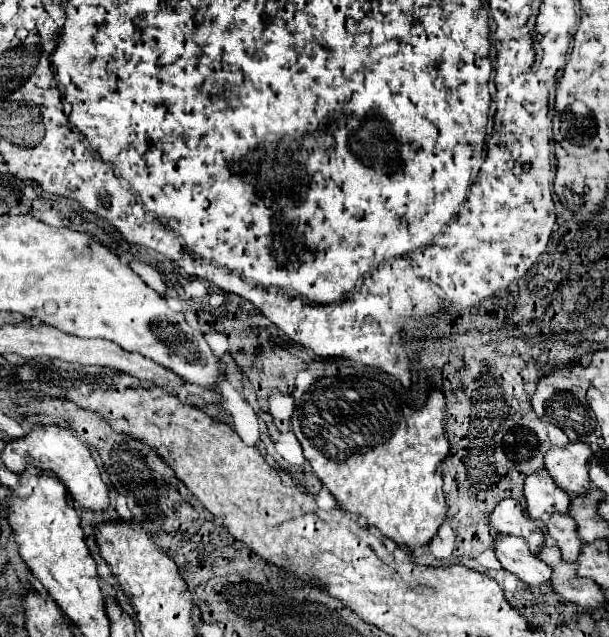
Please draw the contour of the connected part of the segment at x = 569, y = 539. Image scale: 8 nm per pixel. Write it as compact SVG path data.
M551 516L547 520L547 532L557 540L563 558L569 562L575 562L581 554L579 550L583 548L583 540L579 538L575 524L577 522L571 520L571 516Z

